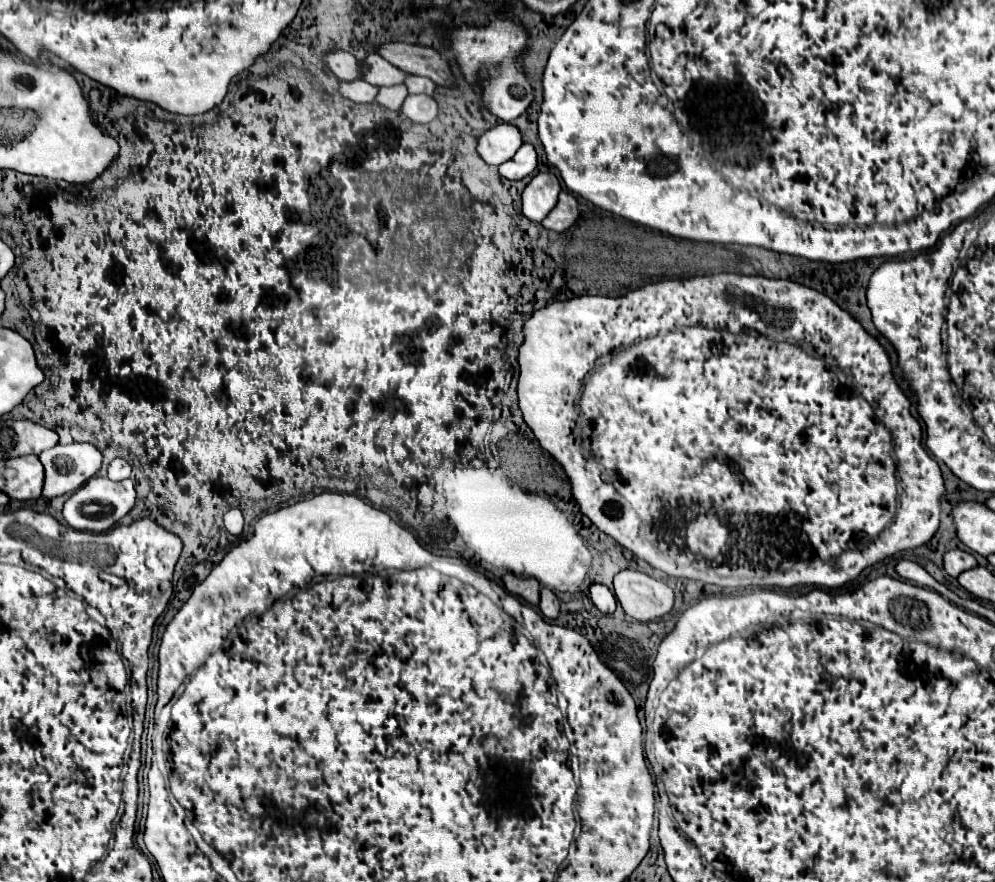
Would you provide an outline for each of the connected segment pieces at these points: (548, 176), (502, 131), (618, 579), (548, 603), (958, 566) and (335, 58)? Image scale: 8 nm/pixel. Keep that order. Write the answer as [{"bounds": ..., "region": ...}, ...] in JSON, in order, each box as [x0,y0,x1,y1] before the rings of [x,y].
[{"bounds":[521,172,561,222],"region":[[[545,172],[533,176],[533,180],[525,186],[521,198],[523,198],[523,214],[531,222],[541,222],[551,208],[557,204],[557,196],[561,192],[559,180],[555,174]]]},{"bounds":[477,124,523,166],"region":[[[497,124],[479,138],[477,152],[487,164],[499,166],[505,160],[511,160],[521,144],[523,136],[515,124]]]},{"bounds":[613,570,673,622],"region":[[[621,570],[615,576],[613,586],[623,610],[639,622],[661,618],[673,608],[673,590],[665,582],[659,582],[643,572]]]},{"bounds":[539,588,561,618],"region":[[[543,588],[541,590],[541,604],[539,604],[539,608],[541,608],[541,612],[543,612],[543,616],[547,616],[547,618],[557,618],[559,616],[559,608],[561,608],[561,602],[559,602],[559,598],[551,592],[551,590],[547,590],[547,588]]]},{"bounds":[943,550,977,578],"region":[[[951,550],[951,552],[945,554],[943,560],[945,560],[945,570],[947,570],[947,574],[953,576],[953,578],[957,578],[961,572],[971,570],[971,568],[977,566],[975,556],[969,554],[969,552],[963,552],[963,550]]]},{"bounds":[325,50,363,82],"region":[[[337,50],[333,54],[327,54],[325,60],[327,60],[327,66],[335,72],[339,80],[345,80],[345,82],[363,80],[363,66],[353,54]]]}]

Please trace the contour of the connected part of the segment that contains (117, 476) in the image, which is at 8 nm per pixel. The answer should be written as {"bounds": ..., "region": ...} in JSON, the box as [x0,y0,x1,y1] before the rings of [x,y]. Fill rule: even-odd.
{"bounds":[109,458,131,482],"region":[[[115,458],[115,460],[109,464],[109,480],[119,482],[119,480],[125,480],[125,478],[129,478],[129,476],[131,476],[131,466],[129,466],[127,460]]]}

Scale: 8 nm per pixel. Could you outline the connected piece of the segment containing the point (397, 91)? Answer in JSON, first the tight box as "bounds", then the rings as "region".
{"bounds":[377,84,407,110],"region":[[[401,84],[401,86],[391,86],[391,88],[381,88],[379,90],[379,98],[377,102],[389,110],[401,110],[399,106],[403,106],[405,102],[405,96],[407,96],[407,86]]]}

